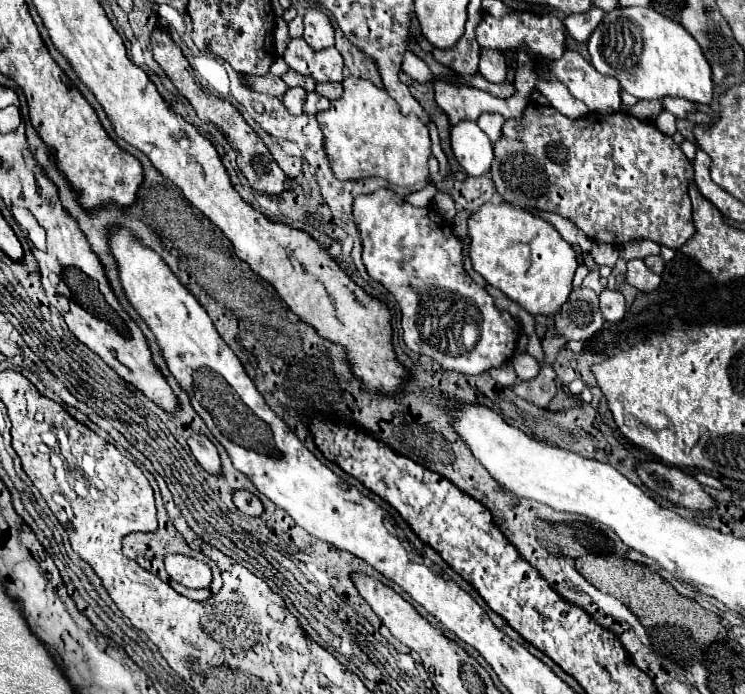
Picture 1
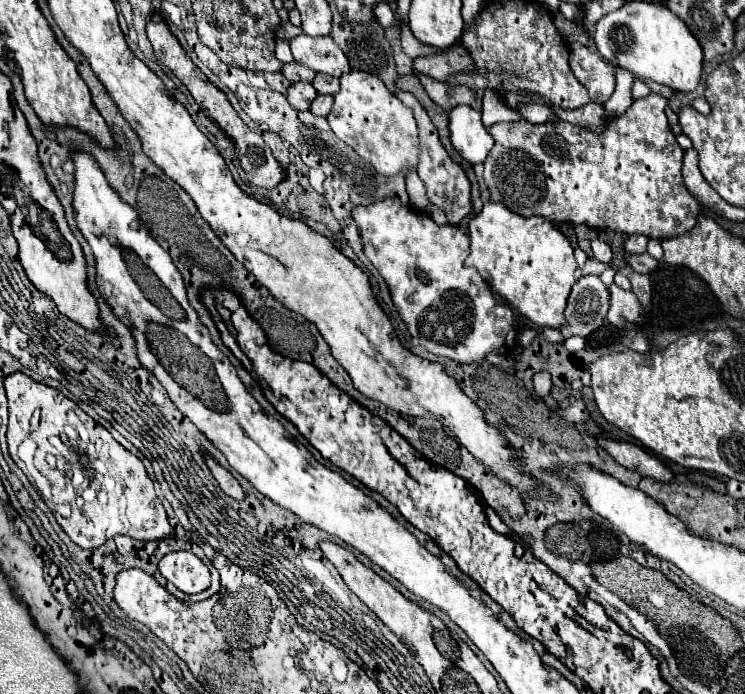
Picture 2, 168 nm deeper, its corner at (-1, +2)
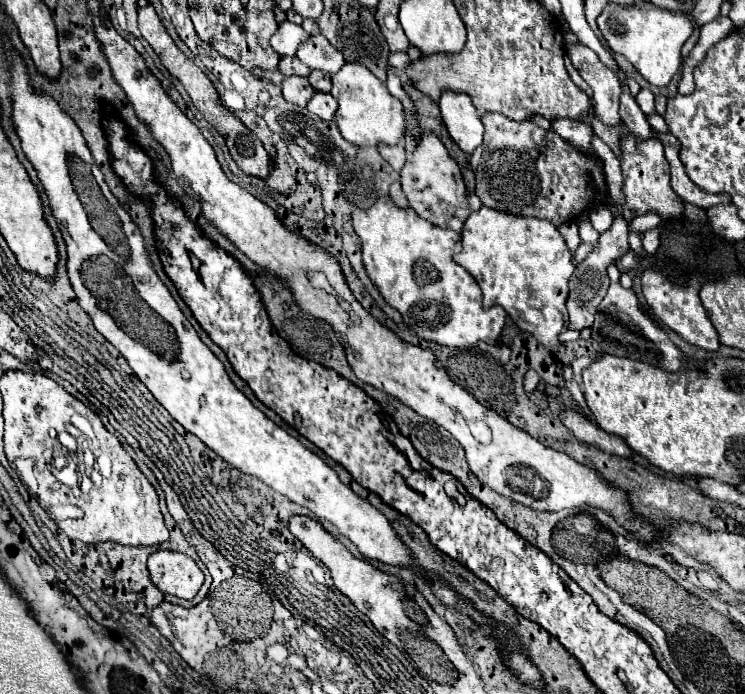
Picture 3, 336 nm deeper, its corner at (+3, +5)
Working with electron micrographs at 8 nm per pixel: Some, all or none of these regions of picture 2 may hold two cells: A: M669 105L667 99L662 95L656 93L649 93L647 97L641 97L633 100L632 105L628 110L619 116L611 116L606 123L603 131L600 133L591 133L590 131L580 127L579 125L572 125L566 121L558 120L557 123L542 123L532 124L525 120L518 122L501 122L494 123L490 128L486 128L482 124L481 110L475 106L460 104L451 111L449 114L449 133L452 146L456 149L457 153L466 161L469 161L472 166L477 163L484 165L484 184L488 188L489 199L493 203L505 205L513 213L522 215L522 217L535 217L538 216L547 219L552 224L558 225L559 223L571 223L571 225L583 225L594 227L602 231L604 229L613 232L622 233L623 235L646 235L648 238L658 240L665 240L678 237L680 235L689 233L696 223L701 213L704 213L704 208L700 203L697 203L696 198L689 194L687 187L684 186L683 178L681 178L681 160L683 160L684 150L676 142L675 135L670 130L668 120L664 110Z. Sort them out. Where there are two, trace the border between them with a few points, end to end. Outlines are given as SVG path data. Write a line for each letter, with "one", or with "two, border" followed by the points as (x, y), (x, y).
A: two, border (487, 128), (487, 132), (493, 139), (493, 144), (483, 163)

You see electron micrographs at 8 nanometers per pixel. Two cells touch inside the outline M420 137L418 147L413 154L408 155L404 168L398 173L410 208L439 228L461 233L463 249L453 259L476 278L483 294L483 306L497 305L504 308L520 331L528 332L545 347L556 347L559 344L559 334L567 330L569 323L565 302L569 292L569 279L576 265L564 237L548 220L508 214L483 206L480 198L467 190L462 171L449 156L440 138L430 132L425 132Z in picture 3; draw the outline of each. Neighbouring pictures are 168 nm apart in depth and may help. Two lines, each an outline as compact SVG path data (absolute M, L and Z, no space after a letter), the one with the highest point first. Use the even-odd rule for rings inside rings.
M425 132L420 137L418 147L413 154L408 155L404 168L398 173L402 190L407 196L410 208L417 212L417 215L439 228L461 233L470 214L482 207L482 201L474 192L467 190L462 171L457 162L449 156L440 138L430 132Z
M482 205L467 218L461 230L461 238L463 249L453 259L476 278L483 294L483 306L497 305L504 308L520 331L528 332L545 347L556 347L559 334L567 330L569 323L565 302L569 279L576 265L557 227L548 220L508 214Z

